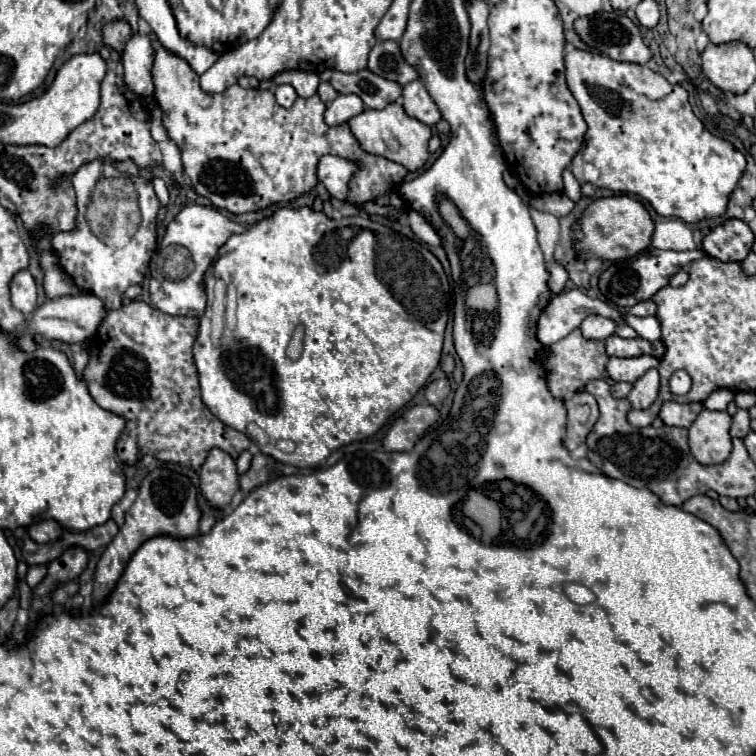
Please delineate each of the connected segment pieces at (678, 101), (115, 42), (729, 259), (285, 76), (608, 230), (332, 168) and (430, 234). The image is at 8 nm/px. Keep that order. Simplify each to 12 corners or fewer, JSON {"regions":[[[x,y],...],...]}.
{"regions":[[[582,49],[572,173],[686,223],[718,217],[746,159],[684,87]],[[124,21],[104,27],[104,41],[122,51],[130,39],[130,27]],[[728,219],[704,239],[704,251],[724,263],[750,253],[754,233]],[[282,71],[274,85],[292,85],[300,97],[312,97],[320,77],[310,71]],[[630,195],[596,199],[582,217],[582,257],[642,253],[654,221]],[[324,155],[318,179],[338,201],[346,203],[350,179],[360,163]],[[408,211],[410,229],[428,245],[440,247],[440,235],[418,213]]]}

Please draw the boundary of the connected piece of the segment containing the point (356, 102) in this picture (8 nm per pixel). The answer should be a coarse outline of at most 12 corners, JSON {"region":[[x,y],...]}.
{"region":[[338,95],[324,113],[326,125],[340,125],[364,111],[358,95]]}

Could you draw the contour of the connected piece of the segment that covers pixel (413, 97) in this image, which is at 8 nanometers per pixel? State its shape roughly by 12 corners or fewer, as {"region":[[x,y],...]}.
{"region":[[420,79],[402,87],[408,115],[430,127],[442,119]]}

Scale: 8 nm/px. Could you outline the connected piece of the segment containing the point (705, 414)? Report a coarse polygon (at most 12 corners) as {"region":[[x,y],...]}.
{"region":[[702,409],[688,429],[690,451],[702,465],[730,451],[728,411]]}

